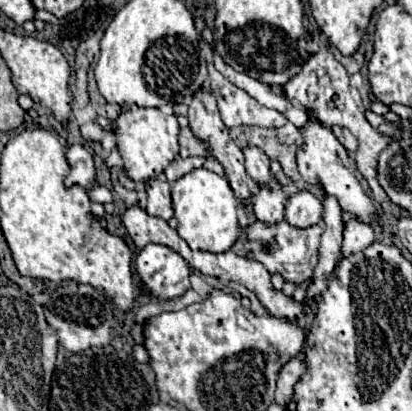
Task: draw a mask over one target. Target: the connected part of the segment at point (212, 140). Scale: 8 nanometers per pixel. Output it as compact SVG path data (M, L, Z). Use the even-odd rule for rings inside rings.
M201 89L199 93L195 93L195 97L193 97L191 105L189 105L189 127L191 127L193 135L195 135L199 141L207 143L211 155L225 167L225 175L227 175L227 179L229 179L229 185L233 187L233 191L235 191L235 195L239 197L239 201L247 203L249 197L251 197L251 191L249 191L249 185L247 185L247 173L245 173L245 165L243 165L243 153L241 153L241 149L233 143L233 139L229 137L229 131L227 131L227 127L223 125L223 121L221 121L221 117L219 117L217 101L215 101L215 97L211 95L211 91Z

